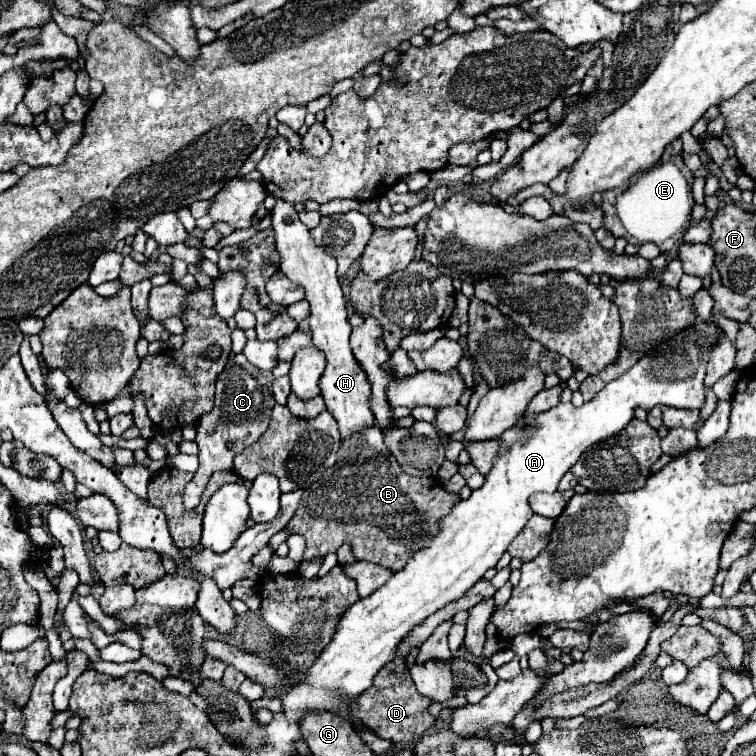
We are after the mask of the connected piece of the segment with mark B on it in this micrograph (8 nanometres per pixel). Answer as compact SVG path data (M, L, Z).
M368 426L362 434L354 434L354 438L344 438L338 450L338 462L322 474L314 486L306 488L302 494L302 502L290 520L290 534L302 534L306 538L304 562L312 562L316 558L324 558L330 552L336 552L342 544L352 548L356 560L366 560L380 564L392 572L398 572L406 566L408 558L424 548L432 536L438 534L438 522L450 514L452 506L460 502L458 494L448 494L436 478L416 478L408 476L396 462L396 458L388 452L382 430L378 426Z

